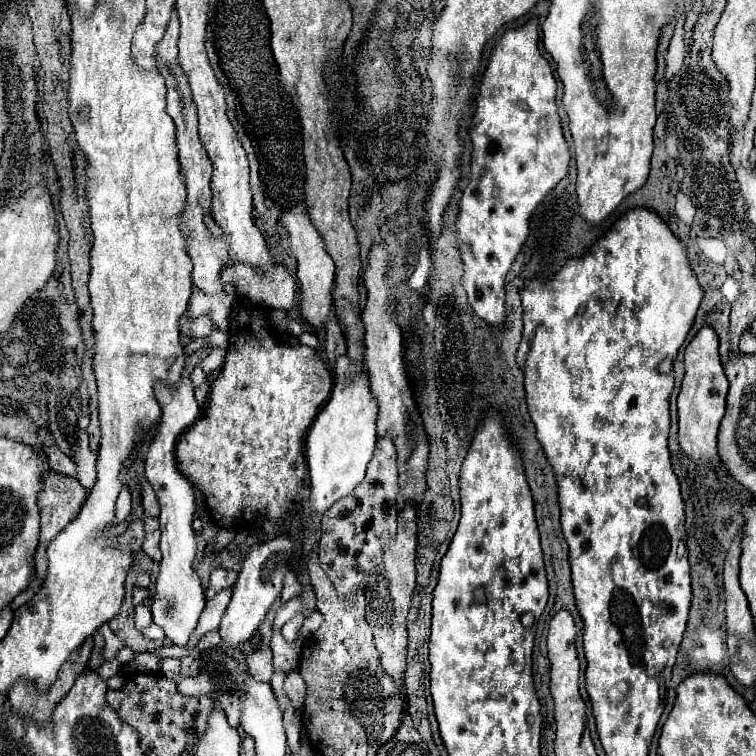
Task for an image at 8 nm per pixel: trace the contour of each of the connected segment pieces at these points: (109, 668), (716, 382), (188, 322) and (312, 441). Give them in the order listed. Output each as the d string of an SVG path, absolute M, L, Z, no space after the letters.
M114 659L114 661L106 661L106 663L98 669L98 675L104 677L104 679L110 679L110 677L118 675L120 669L122 669L122 663L120 663L120 661L116 661L116 659Z
M702 327L698 335L690 341L684 355L684 367L686 375L682 381L682 389L678 395L678 417L680 417L680 447L688 457L694 461L718 461L718 449L716 449L716 437L718 427L724 417L726 409L726 393L728 393L728 379L720 363L718 355L718 335L712 327Z
M184 315L180 319L180 331L186 333L190 339L206 339L214 331L214 327L208 317L200 317L200 319L192 321L192 319L188 319L188 315Z
M344 355L340 359L336 359L336 367L334 367L334 389L330 395L330 401L326 403L326 407L318 413L318 417L314 419L312 427L308 429L306 435L306 463L308 463L308 475L310 475L310 509L314 515L324 513L328 507L332 507L332 503L340 501L344 495L350 495L354 491L356 485L362 483L364 473L366 473L366 465L372 459L374 453L374 445L376 445L376 401L370 393L370 383L368 383L368 373L362 371Z

